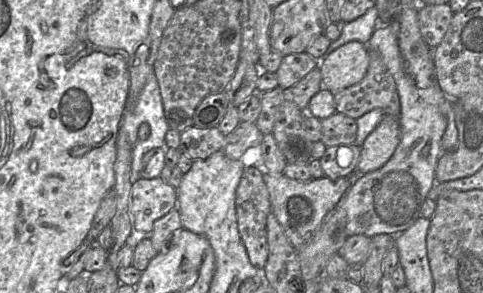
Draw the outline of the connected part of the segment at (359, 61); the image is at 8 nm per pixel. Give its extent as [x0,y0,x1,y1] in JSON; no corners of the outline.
[319,41,370,93]

